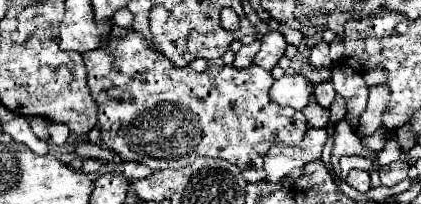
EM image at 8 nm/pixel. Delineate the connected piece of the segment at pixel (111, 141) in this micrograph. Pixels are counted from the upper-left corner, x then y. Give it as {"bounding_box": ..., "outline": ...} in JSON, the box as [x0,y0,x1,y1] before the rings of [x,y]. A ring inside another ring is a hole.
{"bounding_box":[83,32,307,182],"outline":[[[131,32],[127,34],[127,38],[111,38],[105,48],[97,48],[97,50],[91,50],[91,52],[85,52],[83,54],[83,62],[85,62],[85,68],[87,68],[87,86],[89,86],[89,92],[97,104],[97,124],[99,124],[99,132],[101,132],[101,140],[105,142],[105,146],[113,152],[117,152],[121,156],[123,162],[141,162],[145,166],[149,166],[153,172],[155,170],[161,170],[161,168],[185,168],[189,166],[195,158],[199,156],[209,156],[209,158],[225,158],[229,160],[231,164],[239,166],[241,172],[245,174],[245,180],[247,182],[267,182],[267,176],[265,176],[265,170],[263,170],[263,158],[265,154],[269,152],[269,148],[273,144],[289,144],[289,146],[297,146],[301,140],[303,140],[303,134],[307,132],[307,118],[303,116],[303,112],[297,112],[293,108],[285,108],[285,106],[279,106],[275,104],[271,98],[269,98],[269,86],[273,86],[273,76],[271,72],[267,70],[261,70],[261,66],[251,66],[247,70],[235,70],[233,66],[225,66],[225,64],[211,64],[205,72],[195,72],[193,68],[177,68],[173,66],[161,52],[153,52],[145,46],[145,38],[139,34],[139,32]]]}

